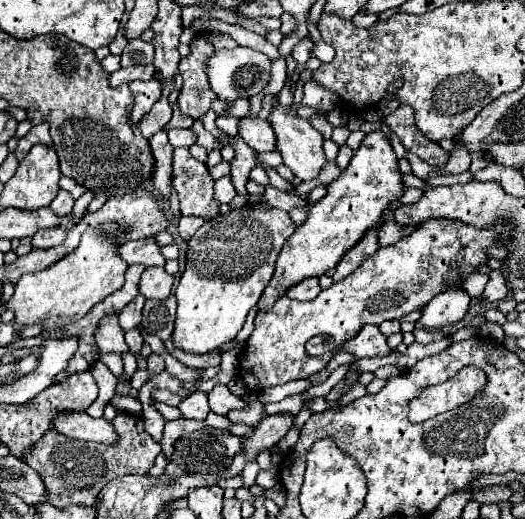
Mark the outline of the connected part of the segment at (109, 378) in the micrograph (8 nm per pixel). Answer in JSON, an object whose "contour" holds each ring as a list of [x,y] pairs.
{"contour":[[[100,355],[95,361],[95,365],[91,368],[91,373],[95,378],[99,393],[97,399],[86,410],[86,413],[92,418],[103,417],[103,412],[106,405],[116,394],[117,378],[111,373],[111,371],[101,363]]]}

